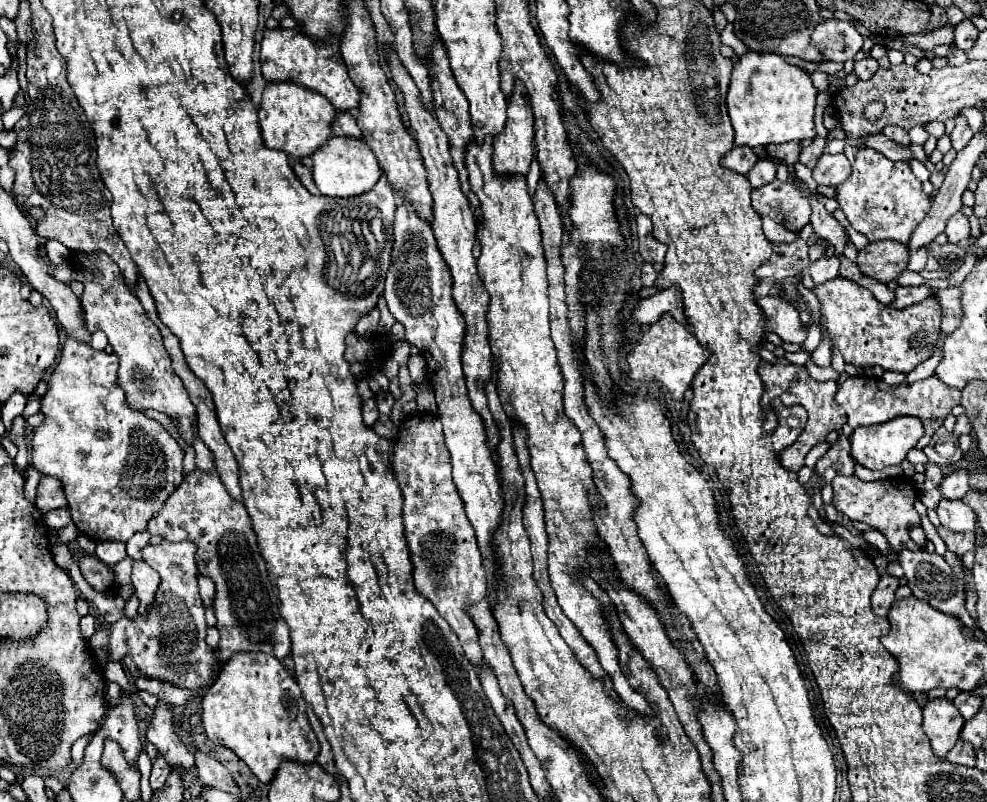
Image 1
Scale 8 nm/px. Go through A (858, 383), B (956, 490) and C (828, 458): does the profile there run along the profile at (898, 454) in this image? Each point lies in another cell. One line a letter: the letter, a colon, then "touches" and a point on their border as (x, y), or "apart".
A: touches (896, 418)
B: apart
C: touches (850, 450)

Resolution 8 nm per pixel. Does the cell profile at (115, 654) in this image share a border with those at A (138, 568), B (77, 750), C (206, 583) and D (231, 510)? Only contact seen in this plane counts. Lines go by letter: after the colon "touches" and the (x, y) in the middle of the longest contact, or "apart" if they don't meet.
A: touches (157, 587)
B: apart
C: touches (199, 592)
D: touches (191, 542)

